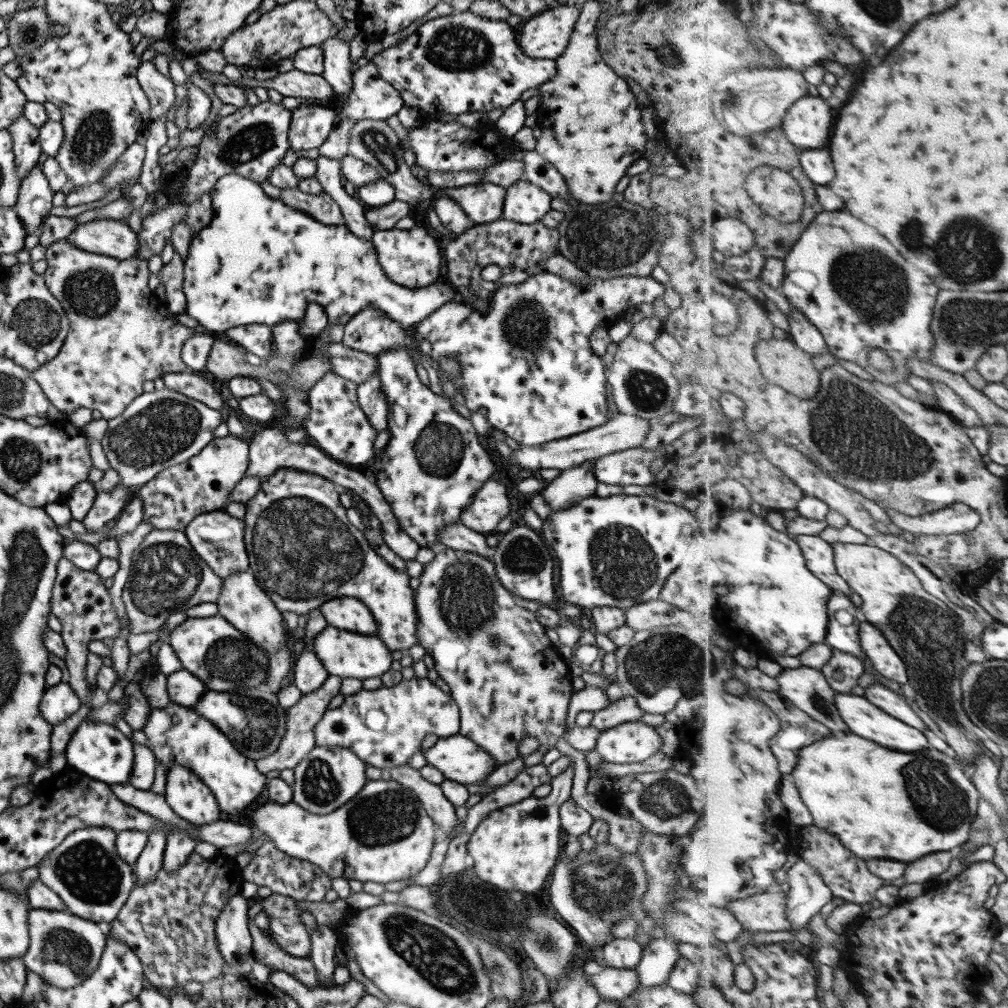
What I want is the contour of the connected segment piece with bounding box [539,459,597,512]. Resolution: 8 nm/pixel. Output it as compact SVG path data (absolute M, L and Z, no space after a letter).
M595 459L585 460L579 466L562 470L541 489L539 494L551 511L569 508L594 494L597 480L593 476L593 461Z

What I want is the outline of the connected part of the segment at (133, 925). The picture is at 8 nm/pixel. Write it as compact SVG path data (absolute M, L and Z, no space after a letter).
M191 852L185 864L179 866L179 870L166 874L167 872L163 872L161 868L155 873L155 879L149 885L134 884L127 900L115 918L104 926L104 931L131 947L133 953L141 961L145 985L157 988L157 990L160 988L169 990L177 984L185 984L187 980L195 980L202 984L227 971L228 965L217 950L214 928L215 919L227 901L234 895L240 895L243 879L235 858L227 855L203 858Z

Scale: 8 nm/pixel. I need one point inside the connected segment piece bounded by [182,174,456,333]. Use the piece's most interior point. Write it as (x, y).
(258, 261)

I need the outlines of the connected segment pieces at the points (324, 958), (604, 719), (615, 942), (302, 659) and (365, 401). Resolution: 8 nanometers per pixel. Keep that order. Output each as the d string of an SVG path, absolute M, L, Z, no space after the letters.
M316 922L313 924L309 938L311 950L308 958L317 971L317 983L319 986L329 986L329 977L332 977L336 968L333 963L334 946L337 942L335 932L332 928Z
M623 695L618 700L610 702L609 706L595 711L588 726L602 731L624 722L635 721L641 718L641 714L643 712L637 706L635 699L631 698L631 696Z
M611 938L600 948L605 967L634 970L639 962L642 946L634 939Z
M303 648L294 664L289 680L300 690L301 695L319 688L327 678L328 672L322 662L317 660L313 648Z
M375 369L371 377L356 385L356 400L364 412L367 421L377 432L387 427L387 416L390 414L386 397L379 390L379 371Z

